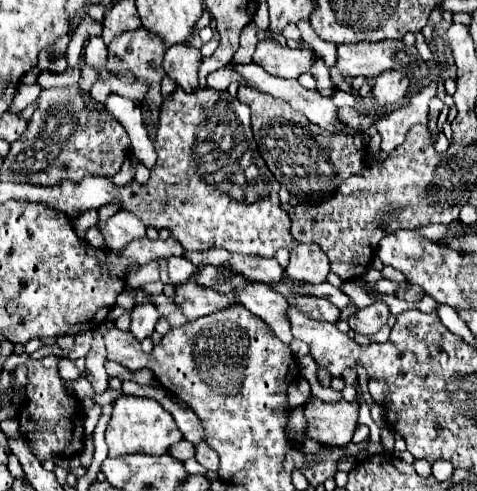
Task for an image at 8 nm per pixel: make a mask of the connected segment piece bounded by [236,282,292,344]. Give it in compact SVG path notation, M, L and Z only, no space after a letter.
M256 282L248 284L244 290L236 290L238 302L244 304L252 314L266 320L272 332L286 344L292 342L292 332L288 326L288 302L282 294L268 288L268 284Z

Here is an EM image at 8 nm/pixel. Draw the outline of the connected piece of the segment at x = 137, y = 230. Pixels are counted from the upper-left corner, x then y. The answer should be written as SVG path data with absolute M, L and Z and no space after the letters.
M120 210L104 224L104 228L100 224L100 232L110 250L122 250L134 238L144 238L146 226L136 216L128 214L126 210Z

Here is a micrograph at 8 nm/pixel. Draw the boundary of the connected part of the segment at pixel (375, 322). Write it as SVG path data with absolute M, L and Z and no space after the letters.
M376 302L372 306L366 306L366 308L356 310L348 318L348 324L350 324L352 330L356 330L360 334L374 334L374 332L378 332L380 326L386 324L388 314L390 314L388 306L384 302Z

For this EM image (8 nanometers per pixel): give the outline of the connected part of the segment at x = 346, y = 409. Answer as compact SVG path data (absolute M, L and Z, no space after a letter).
M310 396L302 410L308 424L304 430L306 438L326 446L342 446L350 442L358 422L356 402L340 400L336 404L328 404Z

